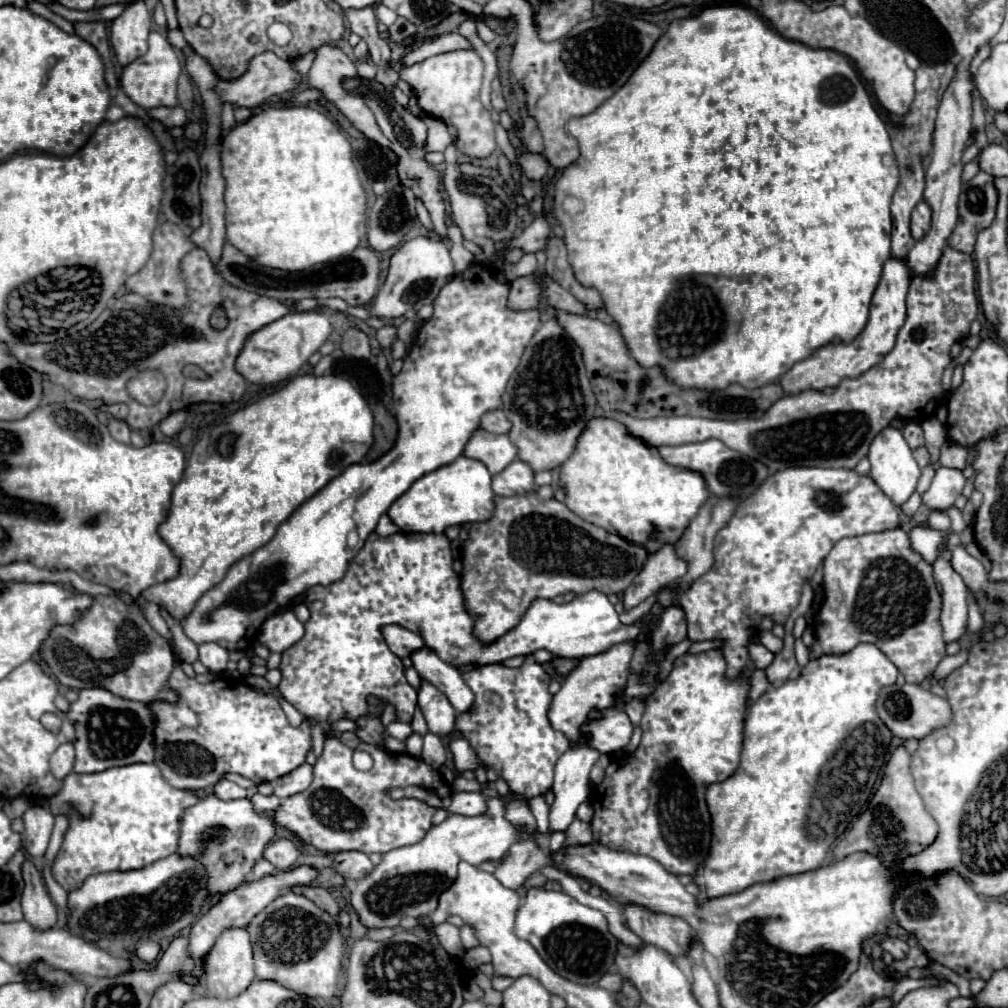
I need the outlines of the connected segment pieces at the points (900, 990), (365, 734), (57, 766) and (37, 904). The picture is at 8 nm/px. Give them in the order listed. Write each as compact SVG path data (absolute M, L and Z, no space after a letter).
M905 976L905 978L901 978L901 980L895 982L895 988L893 988L893 996L891 998L897 1004L907 992L911 992L911 990L915 990L919 986L925 986L925 984L935 984L935 978L929 978L929 980L911 980L909 976Z
M359 718L357 720L357 736L367 744L381 744L383 742L383 726L379 718Z
M61 744L53 756L51 756L51 770L55 774L57 780L63 780L63 776L67 776L73 770L73 762L75 762L75 748L73 744Z
M31 860L23 864L23 878L25 878L25 890L21 906L25 920L33 924L35 930L45 932L47 928L53 928L57 924L57 906L49 898L41 872L35 868Z

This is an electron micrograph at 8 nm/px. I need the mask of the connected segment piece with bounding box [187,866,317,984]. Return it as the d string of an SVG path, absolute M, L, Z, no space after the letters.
M299 866L295 870L289 870L289 872L277 872L273 876L267 876L263 880L257 880L257 882L247 882L243 886L239 886L237 890L225 894L217 904L213 904L209 908L209 912L191 926L189 930L189 956L195 960L195 968L191 970L191 976L197 978L197 984L203 984L203 978L205 978L205 972L203 972L203 960L207 958L207 952L211 952L215 940L219 938L219 934L223 930L229 930L229 928L241 928L241 926L247 926L269 902L273 902L283 890L289 890L293 886L303 886L303 884L311 884L313 880L317 878L317 870L315 868L309 868L309 866Z

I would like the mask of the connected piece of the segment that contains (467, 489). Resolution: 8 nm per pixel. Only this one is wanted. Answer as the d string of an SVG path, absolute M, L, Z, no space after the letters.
M459 456L455 462L421 476L401 498L391 504L387 514L403 532L435 534L443 534L455 524L489 520L495 512L495 492L491 488L491 478L493 476L483 462Z

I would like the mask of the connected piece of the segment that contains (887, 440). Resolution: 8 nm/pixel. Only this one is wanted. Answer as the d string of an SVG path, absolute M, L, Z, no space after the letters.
M887 426L873 442L869 448L869 462L871 462L871 478L875 480L875 484L883 490L885 496L891 498L893 504L903 504L909 500L909 496L915 492L919 476L921 476L921 468L917 466L917 462L913 460L911 448L907 446L905 438L901 436L901 432L897 428Z

